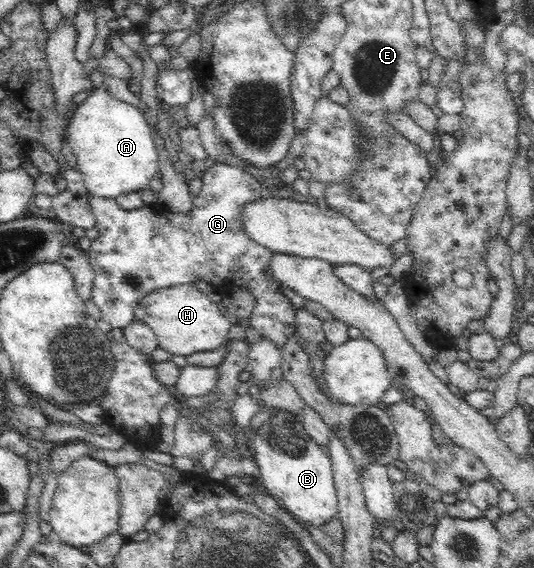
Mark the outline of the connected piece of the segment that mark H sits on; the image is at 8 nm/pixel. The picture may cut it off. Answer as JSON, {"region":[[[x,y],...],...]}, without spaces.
{"region":[[[191,285],[159,289],[144,297],[147,316],[143,322],[152,328],[158,345],[172,355],[185,356],[216,349],[229,341],[228,329],[232,320],[222,315],[218,305],[210,301],[210,298]]]}

